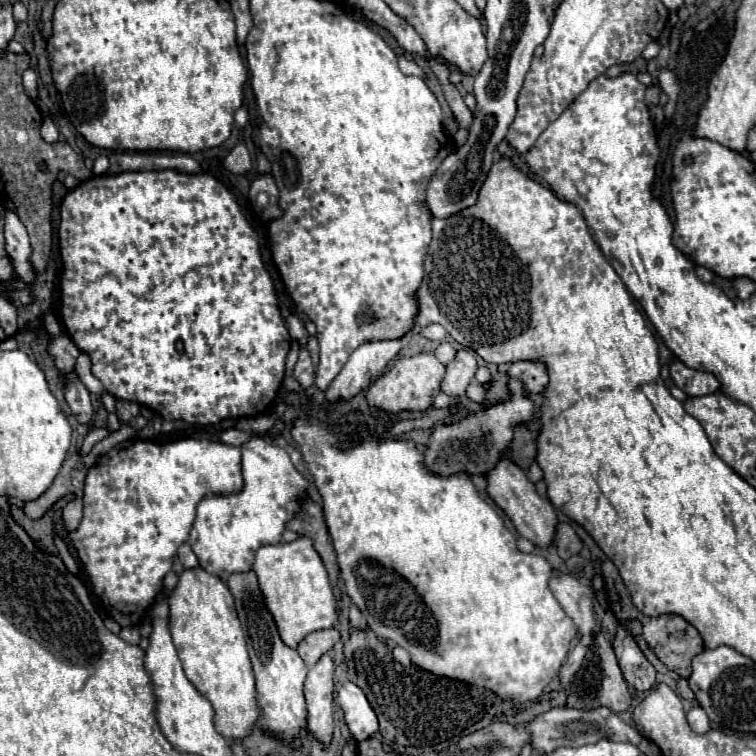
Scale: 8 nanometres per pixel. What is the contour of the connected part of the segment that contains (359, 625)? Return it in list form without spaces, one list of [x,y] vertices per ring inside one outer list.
[[[351,605],[349,613],[349,622],[356,629],[367,629],[368,625],[361,611],[354,605]]]

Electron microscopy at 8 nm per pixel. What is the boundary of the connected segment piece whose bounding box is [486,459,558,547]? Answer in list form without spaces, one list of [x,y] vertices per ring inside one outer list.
[[[502,459],[496,465],[496,469],[492,473],[488,473],[486,481],[488,481],[490,497],[510,517],[510,521],[514,523],[518,535],[532,541],[538,547],[550,547],[552,541],[554,541],[554,535],[556,535],[556,527],[558,527],[556,509],[552,507],[552,503],[548,499],[542,499],[536,493],[534,483],[526,477],[526,473],[520,467],[516,467],[512,461]]]

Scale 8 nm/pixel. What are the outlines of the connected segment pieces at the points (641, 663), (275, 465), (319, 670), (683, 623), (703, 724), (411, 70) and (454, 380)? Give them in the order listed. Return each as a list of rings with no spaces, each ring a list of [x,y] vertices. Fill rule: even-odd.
[[[618,625],[618,633],[614,639],[614,651],[620,663],[620,669],[624,673],[624,679],[636,687],[638,693],[646,693],[656,685],[656,673],[650,661],[644,657],[640,647],[636,645],[632,633]]]
[[[254,437],[242,447],[244,489],[228,497],[206,497],[196,509],[188,545],[200,559],[200,567],[226,581],[236,571],[250,571],[254,555],[264,545],[278,545],[284,521],[296,513],[296,497],[308,489],[308,481],[296,471],[288,453],[264,437]]]
[[[324,655],[310,671],[304,683],[308,705],[306,729],[324,747],[330,745],[334,733],[334,661]]]
[[[660,615],[654,619],[648,619],[644,625],[644,639],[646,643],[654,649],[654,653],[658,655],[658,659],[674,673],[678,673],[680,677],[690,677],[690,663],[696,657],[696,653],[704,651],[704,643],[700,633],[680,615]]]
[[[692,707],[688,711],[688,725],[694,733],[706,733],[710,731],[710,721],[708,721],[708,715],[704,713],[702,707]]]
[[[398,57],[398,65],[400,65],[400,71],[406,73],[406,75],[418,75],[418,77],[424,77],[424,71],[416,65],[416,61],[408,61],[406,57]]]
[[[462,349],[456,353],[454,361],[446,365],[446,377],[442,381],[442,391],[450,397],[464,395],[466,387],[474,379],[476,373],[476,355],[470,349]]]

